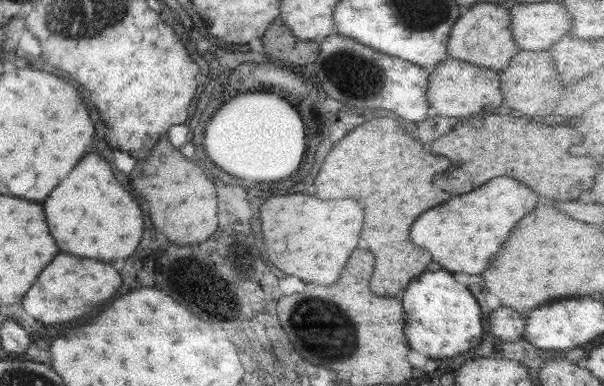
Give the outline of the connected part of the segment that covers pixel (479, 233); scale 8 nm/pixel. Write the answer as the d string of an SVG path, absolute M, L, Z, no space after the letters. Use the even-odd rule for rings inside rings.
M493 177L479 189L453 197L419 215L409 229L409 239L423 247L445 271L479 275L485 267L489 267L491 257L507 239L515 223L523 217L523 213L529 213L535 203L537 195L523 183L509 177Z

